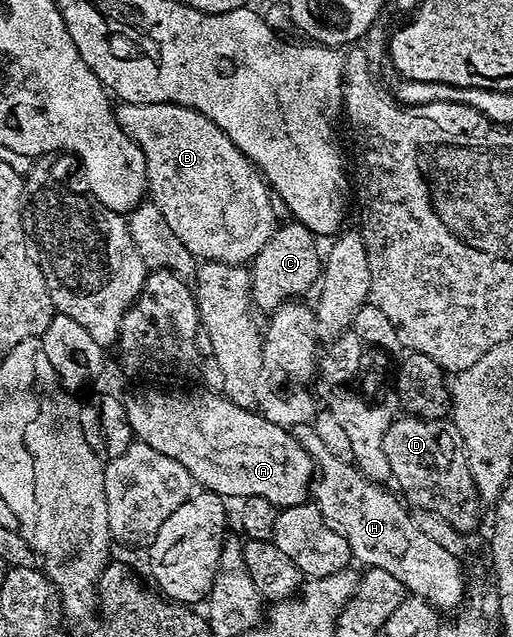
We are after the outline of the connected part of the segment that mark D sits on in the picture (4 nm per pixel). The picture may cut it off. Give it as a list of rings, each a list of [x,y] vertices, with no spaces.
[[[404,418],[394,419],[382,439],[383,454],[387,457],[387,464],[390,466],[389,475],[397,482],[396,490],[400,492],[404,502],[410,508],[433,514],[460,533],[475,530],[477,522],[481,519],[483,504],[477,496],[474,482],[471,481],[471,473],[465,464],[465,452],[459,446],[459,440],[451,430],[450,424],[445,419]]]

